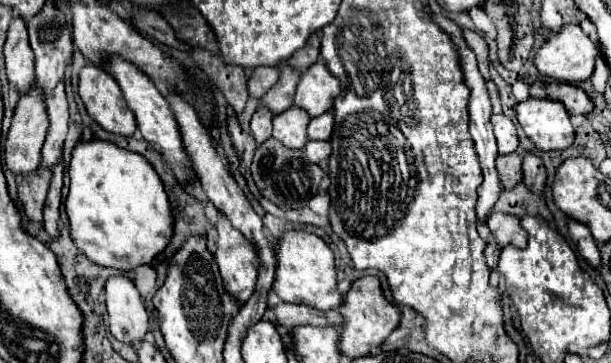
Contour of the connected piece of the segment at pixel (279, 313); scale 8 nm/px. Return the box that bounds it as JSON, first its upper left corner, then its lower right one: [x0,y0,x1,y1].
[269,304,343,328]

